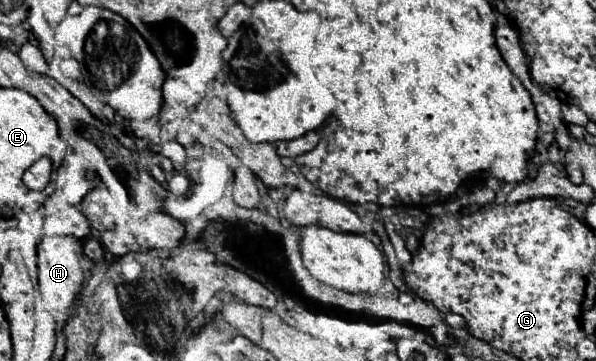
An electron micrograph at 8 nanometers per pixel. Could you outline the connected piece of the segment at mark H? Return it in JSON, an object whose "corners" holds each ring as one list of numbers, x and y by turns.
{"corners":[[68,235,62,237,44,237,38,245,38,289,42,295,42,305,48,313,66,311,72,303,82,281,82,267,74,253,74,241]]}

